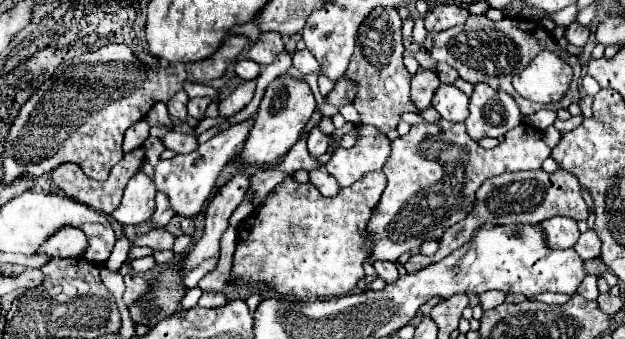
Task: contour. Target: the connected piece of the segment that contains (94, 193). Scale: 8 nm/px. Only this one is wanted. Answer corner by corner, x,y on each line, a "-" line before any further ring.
135,149
133,153
127,153
127,155
117,163
117,167
111,169
109,179
103,181
103,183
101,183
101,181
95,181
95,179
89,179
89,177
81,171
81,167
77,167
77,165
73,165
73,163
63,163
63,165
59,165
59,167
51,173
51,177
53,177
55,187
59,187
61,191
65,191
67,197
71,197
71,199
75,199
75,201
79,201
79,203
85,203
85,205
89,205
89,207
93,207
93,209
97,209
97,211
109,215
109,213
113,213
113,211
119,207
121,195
123,195
123,189
125,189
127,181
141,169
141,163
143,163
143,161
145,161
143,149

